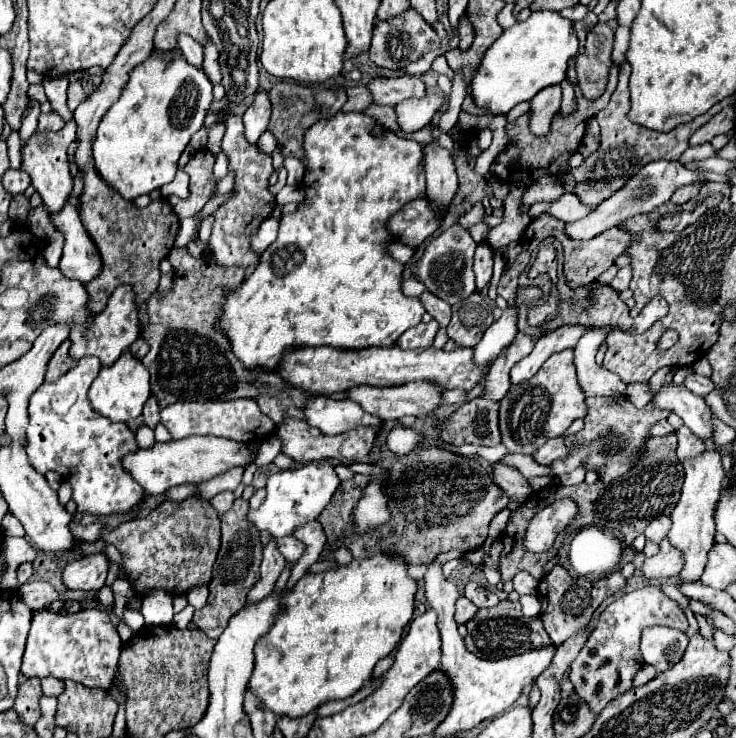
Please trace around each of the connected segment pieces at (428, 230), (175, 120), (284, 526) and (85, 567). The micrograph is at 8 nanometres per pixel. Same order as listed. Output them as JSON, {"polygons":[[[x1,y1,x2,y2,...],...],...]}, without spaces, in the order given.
{"polygons":[[[424,197,406,203,400,213,394,213,386,223,388,233,412,249,418,249,438,227,438,217,434,217,434,211]],[[180,53,152,55,136,65,120,99,98,125,94,159,100,177,128,201,170,183,178,169,178,159,190,137,202,127,210,103,210,79]],[[328,461,306,463,292,471,280,471,270,475,268,479,268,495,266,501,258,509,250,509,248,521,254,523,258,531,268,531,272,537,286,537,292,535,294,529,302,527,308,521,314,521,320,511,330,503,340,479,334,473,334,467]],[[104,553,88,555,78,561,72,561,62,571,62,581,66,589,80,589,80,591,98,591,108,573,108,557]]]}

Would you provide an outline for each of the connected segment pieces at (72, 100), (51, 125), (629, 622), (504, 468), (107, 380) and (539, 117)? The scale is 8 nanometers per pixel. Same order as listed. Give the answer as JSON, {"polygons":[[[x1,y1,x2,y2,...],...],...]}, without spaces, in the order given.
{"polygons":[[[80,81,70,83,70,87,68,87,68,109,74,111,74,109,84,101,84,99,86,99,86,93,84,93]],[[54,111,40,113,38,117,38,131,60,131,64,127,64,121]],[[646,585,642,589,630,591,618,599,614,599,600,615,590,639,586,641,580,655,570,665,570,681,574,691,594,709,594,713,602,713,602,709,618,695,632,689,634,673,644,665,640,657,640,633,650,625,664,625,678,631,688,629,688,621,684,611,668,599,660,587]],[[502,461,498,463,492,463,492,479,494,479,494,485,502,487,512,499,524,503,528,493,532,493,532,487,526,483,526,479,518,473,516,467,510,467]],[[128,351,120,355,120,359,110,365,110,367,102,367,98,377,94,379,90,391,90,401,94,411,98,411,100,415,112,419,112,421,130,421,136,419,142,413,142,407,146,403,146,399,150,397,150,375,148,369]],[[550,85,550,89,542,89,542,93,534,95,530,101,530,131,536,137,546,137,550,133,552,117,560,111,562,89,560,85]]]}

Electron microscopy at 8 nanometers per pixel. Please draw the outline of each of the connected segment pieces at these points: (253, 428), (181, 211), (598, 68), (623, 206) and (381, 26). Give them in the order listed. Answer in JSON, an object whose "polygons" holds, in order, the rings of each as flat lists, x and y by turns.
{"polygons":[[[252,399,236,401,184,401,168,405,160,411,160,423,172,433,172,439,184,439,190,435,218,435,218,437,268,437,274,431,274,423,258,409]],[[198,149,196,155,186,163,184,171,190,175,190,197,180,199,172,195,167,199,180,219,196,215,204,207,204,203,214,195,216,179,212,167,214,167,214,155,208,149]],[[618,19,598,23,592,35,586,37,584,51,576,57,576,79,586,99,598,99,606,91,608,73,612,67,612,43]],[[652,161,638,175,634,175,626,183,626,187,622,187,618,193,614,193,610,199,606,199,602,205,598,205,592,213,588,213,586,217,582,217,578,221,566,223,566,235,576,239,576,241,592,239,592,237,604,233,606,229,614,227,616,223,628,219,628,217,634,217,638,213,648,213,654,207,666,203,678,187,694,185,694,183,702,183,702,181,704,181,702,171,690,171,690,169,682,167,678,161]],[[408,9,406,13,392,17,390,21,378,21,372,35,372,45,368,49,370,61,376,67,388,69,388,71,404,71,406,65,420,59,424,53,440,49,440,37,438,33,422,19,422,15,416,9]]]}

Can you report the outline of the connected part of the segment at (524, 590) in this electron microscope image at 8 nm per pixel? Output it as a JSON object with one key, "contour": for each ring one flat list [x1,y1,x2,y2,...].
{"contour":[[518,573,514,577,514,591,518,595,534,595,538,589,538,579,534,579,530,573]]}

